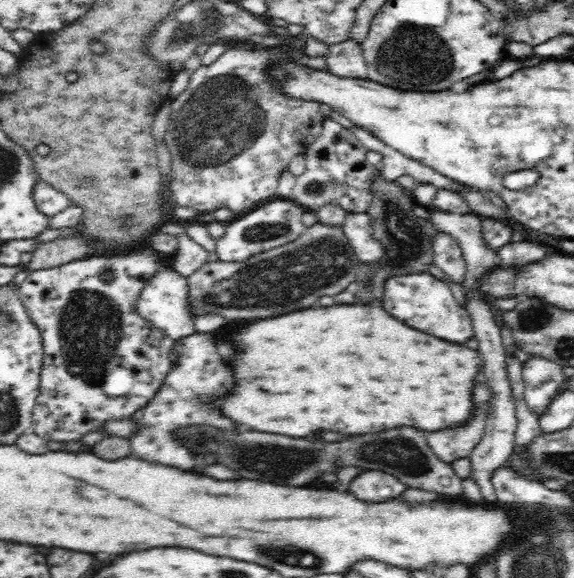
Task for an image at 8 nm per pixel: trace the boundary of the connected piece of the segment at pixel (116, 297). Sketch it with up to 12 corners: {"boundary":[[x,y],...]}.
{"boundary":[[173,256],[29,271],[42,332],[32,431],[137,415],[177,342],[136,310]]}

